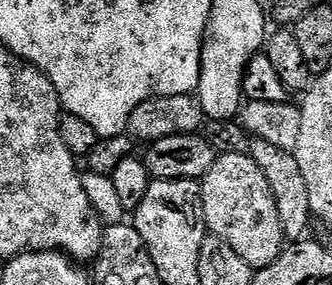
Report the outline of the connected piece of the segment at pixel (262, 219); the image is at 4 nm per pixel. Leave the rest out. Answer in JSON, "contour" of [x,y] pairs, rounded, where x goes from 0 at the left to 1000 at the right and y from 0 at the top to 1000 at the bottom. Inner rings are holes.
{"contour":[[[657,544],[639,593],[627,593],[602,646],[611,761],[630,821],[663,832],[663,846],[699,860],[708,888],[735,902],[735,916],[747,916],[753,937],[786,944],[819,930],[819,916],[831,916],[831,902],[843,902],[855,874],[855,828],[843,789],[843,747],[831,747],[819,663],[795,607],[783,607],[783,579],[771,579],[771,565],[759,565],[750,544]]]}

